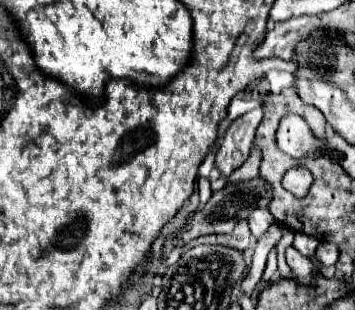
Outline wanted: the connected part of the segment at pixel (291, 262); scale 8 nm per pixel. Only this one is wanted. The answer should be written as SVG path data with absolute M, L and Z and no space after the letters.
M288 248L286 250L286 262L288 262L288 266L292 268L292 272L294 272L294 276L296 278L308 278L312 272L314 272L314 264L312 264L312 260L308 258L308 256L302 256L296 248Z

